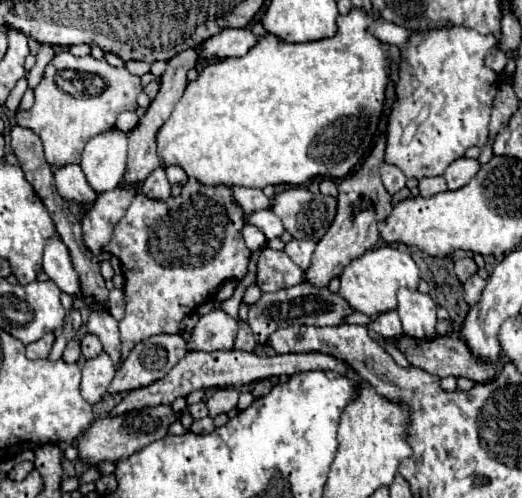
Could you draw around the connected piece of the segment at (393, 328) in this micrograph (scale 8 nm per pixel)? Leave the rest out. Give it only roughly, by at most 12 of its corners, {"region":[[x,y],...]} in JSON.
{"region":[[396,310],[378,314],[370,322],[382,338],[404,334]]}

